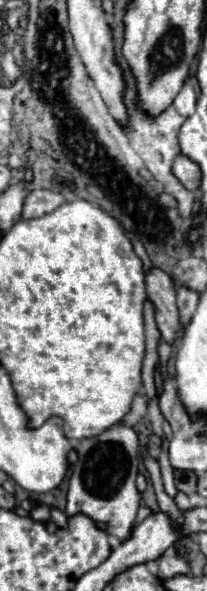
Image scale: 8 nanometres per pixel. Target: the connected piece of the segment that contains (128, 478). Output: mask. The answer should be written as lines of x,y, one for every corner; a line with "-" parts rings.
116,424
104,430
100,436
80,440
78,462
72,466
70,488
68,488
68,506
66,516
78,512
90,516
92,520
106,524
106,532
128,540
136,512
140,508
140,492
134,484
138,474
138,436
130,426

